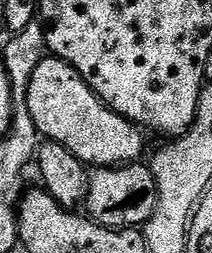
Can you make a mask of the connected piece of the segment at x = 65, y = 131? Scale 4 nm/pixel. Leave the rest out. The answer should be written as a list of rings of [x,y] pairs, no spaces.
[[[46,55],[28,87],[28,106],[41,138],[66,147],[88,167],[127,165],[141,160],[144,153],[145,130],[118,115],[88,86],[82,75],[62,59]]]

